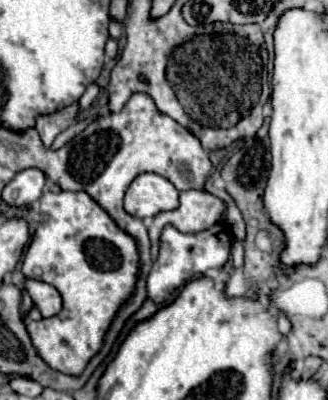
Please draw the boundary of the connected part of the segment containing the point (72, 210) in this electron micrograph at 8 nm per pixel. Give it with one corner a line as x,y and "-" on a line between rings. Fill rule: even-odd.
45,192
41,196
41,222
31,236
29,248
23,258
23,274
55,286
63,298
63,308
57,316
41,318
39,322
27,320
27,332
39,350
41,358
53,368
69,376
79,376
87,362
101,350
103,336
117,314
117,308
133,294
137,276
139,276
139,252
135,240
123,232
109,214
87,194
87,192
-
91,242
93,266
87,262
87,244

